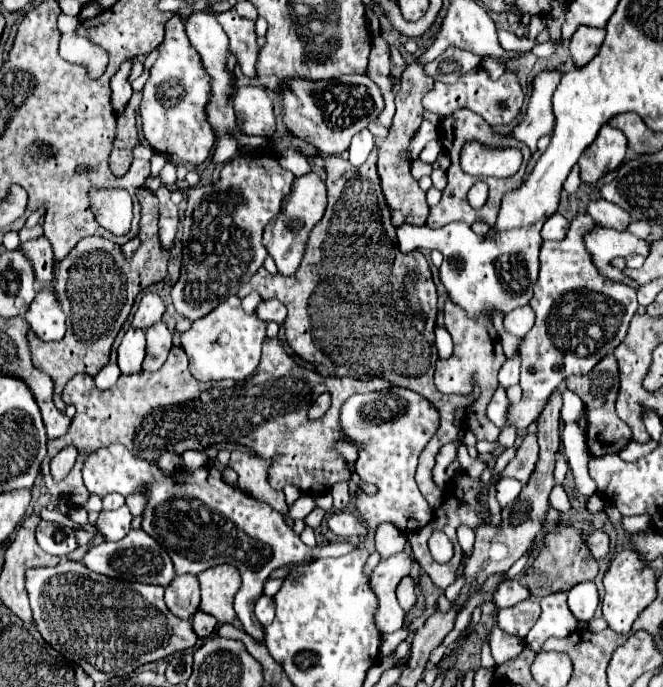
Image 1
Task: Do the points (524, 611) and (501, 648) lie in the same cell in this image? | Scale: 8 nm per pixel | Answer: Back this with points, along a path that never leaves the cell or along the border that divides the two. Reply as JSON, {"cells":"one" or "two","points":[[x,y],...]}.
{"cells":"two","points":[[496,616],[497,623],[500,625],[500,628],[504,630],[504,632],[513,634],[514,636],[520,636],[520,638],[525,639]]}

